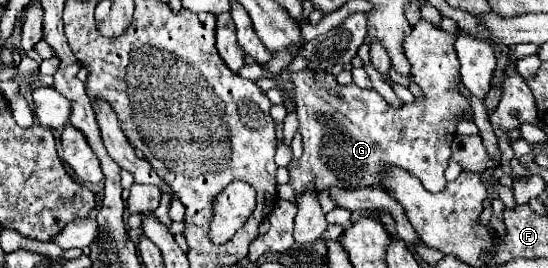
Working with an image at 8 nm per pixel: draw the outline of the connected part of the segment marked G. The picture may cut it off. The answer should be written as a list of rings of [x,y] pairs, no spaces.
[[[421,19],[411,35],[405,39],[405,55],[413,65],[413,79],[423,89],[423,99],[417,99],[413,105],[403,105],[401,109],[393,109],[385,103],[385,99],[377,91],[357,89],[357,85],[339,85],[335,75],[331,73],[313,73],[313,71],[295,71],[291,73],[293,91],[295,91],[295,107],[299,119],[299,131],[303,135],[303,155],[297,165],[287,165],[289,183],[295,191],[295,203],[303,195],[305,185],[313,185],[313,189],[365,189],[365,187],[381,187],[379,173],[385,167],[401,167],[407,173],[415,175],[427,191],[443,191],[445,189],[445,169],[451,157],[451,143],[455,137],[455,127],[459,123],[459,113],[469,111],[469,101],[457,93],[457,77],[459,77],[459,61],[455,53],[455,37],[443,29],[435,29],[429,21]]]

